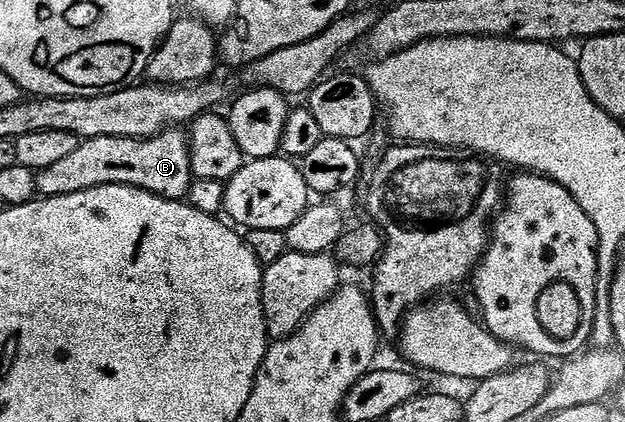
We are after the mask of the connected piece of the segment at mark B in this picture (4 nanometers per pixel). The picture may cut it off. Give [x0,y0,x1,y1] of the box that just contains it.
[36,130,193,200]

